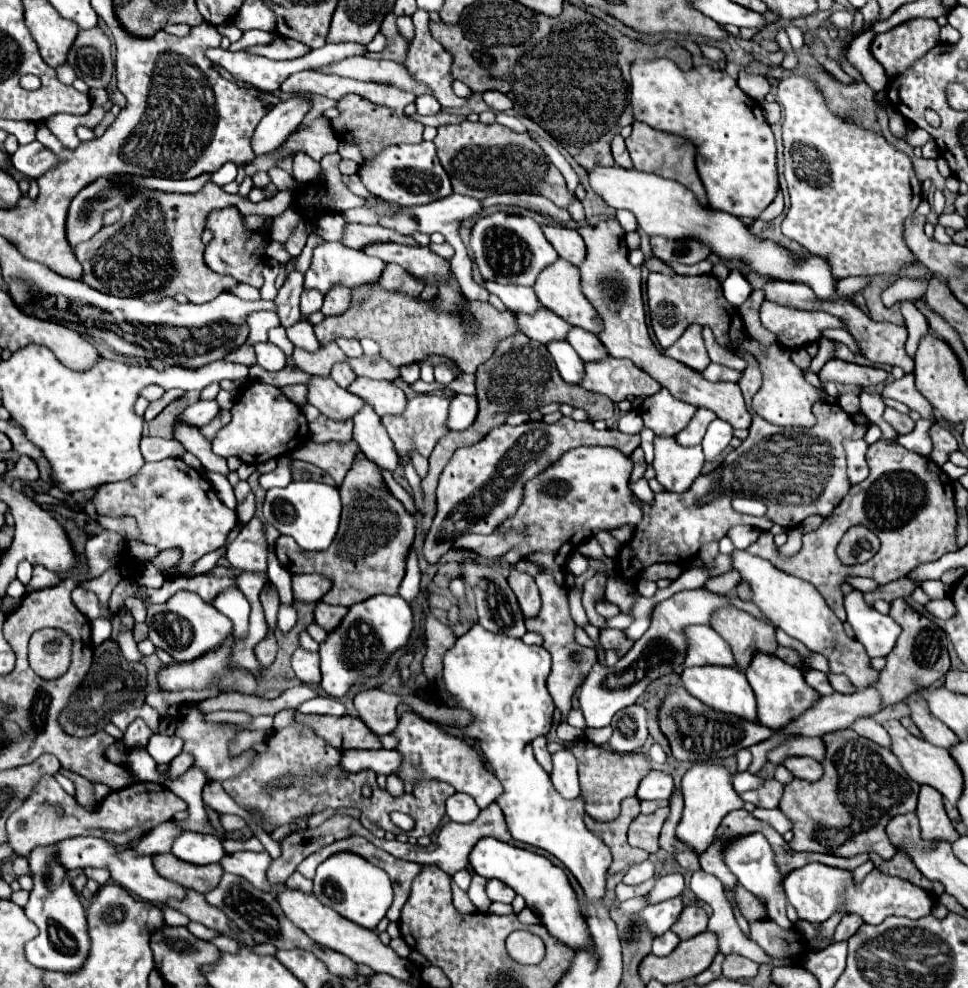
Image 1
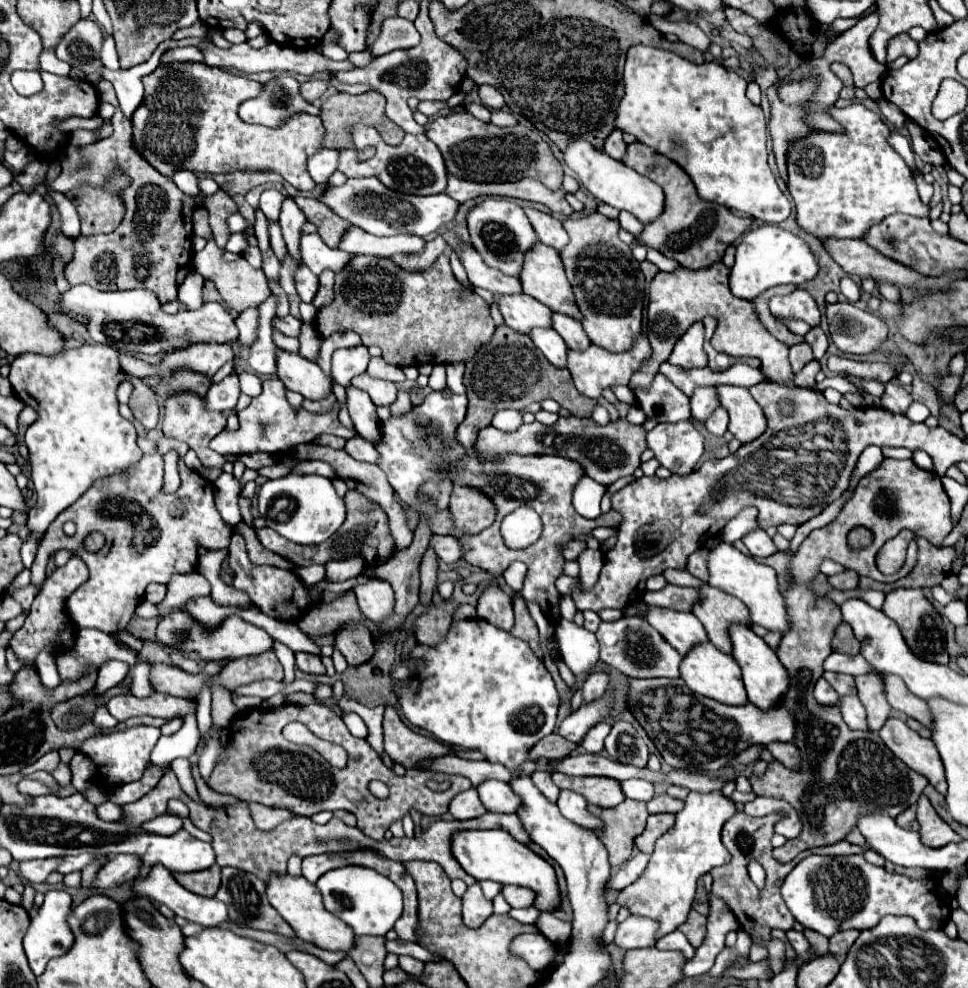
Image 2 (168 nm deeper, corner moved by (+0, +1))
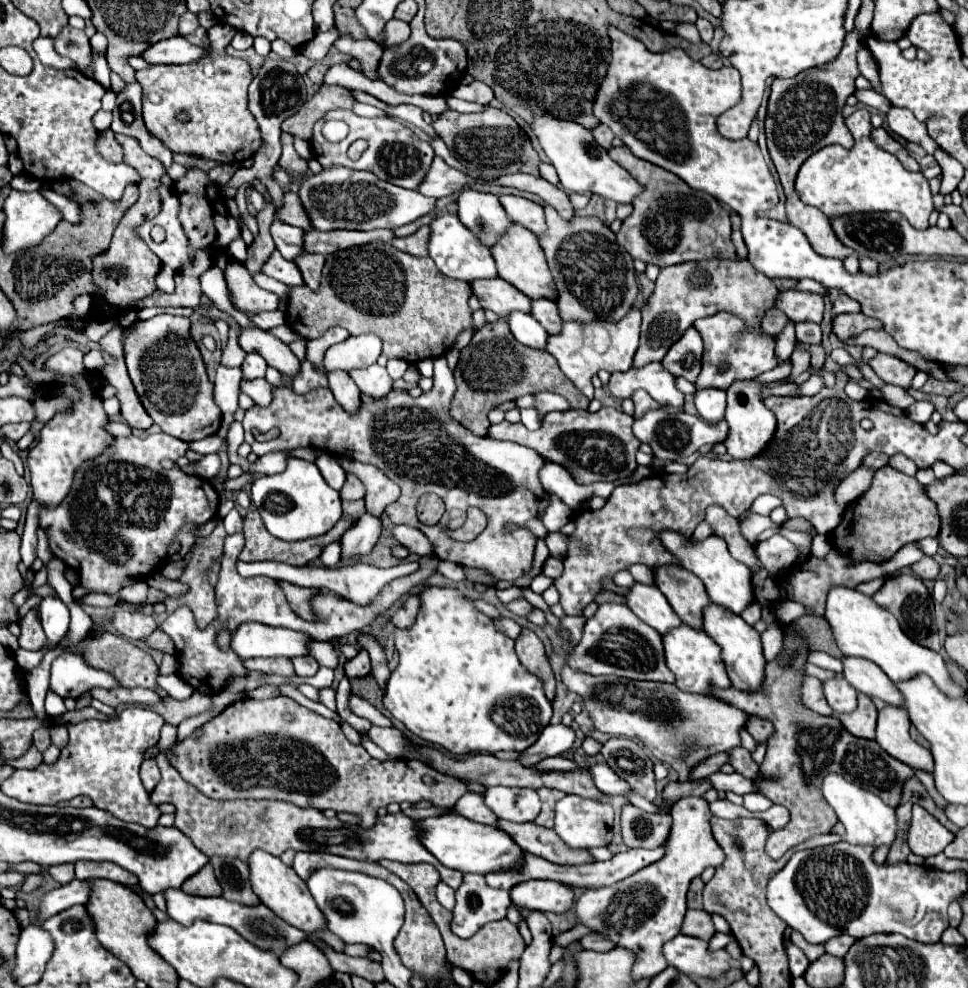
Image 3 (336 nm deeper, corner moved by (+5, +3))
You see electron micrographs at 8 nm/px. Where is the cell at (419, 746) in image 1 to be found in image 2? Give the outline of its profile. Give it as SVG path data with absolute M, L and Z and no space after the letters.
M483 781L483 785L475 787L481 803L487 811L495 813L515 813L521 805L519 797L509 789L507 783L501 781Z

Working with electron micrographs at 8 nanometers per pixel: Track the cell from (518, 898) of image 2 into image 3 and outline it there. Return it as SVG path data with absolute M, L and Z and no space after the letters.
M524 881L510 891L510 897L524 909L538 909L544 913L564 913L574 905L572 887L558 881Z

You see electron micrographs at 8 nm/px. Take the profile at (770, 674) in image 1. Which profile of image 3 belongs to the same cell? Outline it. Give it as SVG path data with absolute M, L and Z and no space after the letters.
M708 605L704 609L704 627L702 627L722 649L722 661L726 665L726 673L730 677L732 687L740 691L754 691L762 685L762 675L764 675L764 655L762 655L762 643L760 643L760 633L750 627L740 615L734 615L732 611L726 611L726 607L718 605Z

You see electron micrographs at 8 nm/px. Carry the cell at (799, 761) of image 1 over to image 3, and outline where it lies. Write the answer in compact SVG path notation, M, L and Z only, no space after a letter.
M748 715L746 719L746 731L756 739L756 741L768 741L768 737L772 735L774 727L768 719L762 719L762 717L754 717L754 715Z

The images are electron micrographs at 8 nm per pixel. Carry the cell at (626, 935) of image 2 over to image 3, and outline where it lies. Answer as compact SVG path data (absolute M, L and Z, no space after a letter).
M596 933L584 935L578 943L580 943L582 949L592 949L592 951L610 951L614 947L614 943L610 943L608 939L604 939L604 937L596 935Z

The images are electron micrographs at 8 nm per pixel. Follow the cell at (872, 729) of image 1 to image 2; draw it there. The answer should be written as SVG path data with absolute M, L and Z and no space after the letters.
M857 695L841 697L839 703L841 703L839 709L841 709L843 721L847 721L847 725L849 725L851 729L869 731L869 729L867 729L867 715L865 715L865 709L863 709L863 705L859 703L859 697L857 697Z

